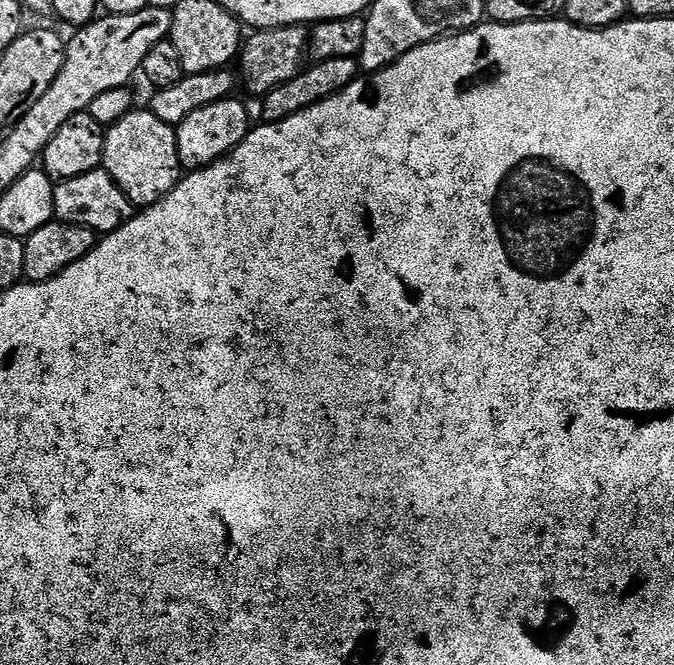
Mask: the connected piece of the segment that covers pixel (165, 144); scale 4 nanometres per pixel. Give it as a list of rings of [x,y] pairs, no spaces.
[[[133,110],[118,123],[111,125],[104,133],[104,163],[103,171],[110,174],[110,178],[126,194],[126,198],[137,209],[143,210],[151,204],[157,204],[170,190],[174,190],[176,183],[182,178],[182,165],[178,154],[178,142],[176,141],[176,128],[171,124],[162,122],[150,110]]]

